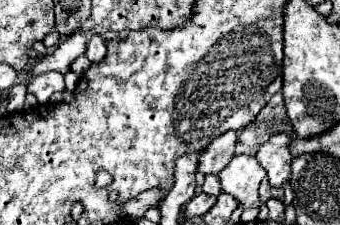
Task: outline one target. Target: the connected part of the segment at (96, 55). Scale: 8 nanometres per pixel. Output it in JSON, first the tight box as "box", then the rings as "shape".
{"box":[85,36,105,62],"shape":[[[93,36],[87,44],[87,50],[85,50],[85,56],[91,60],[91,62],[101,62],[105,58],[105,40],[101,36]]]}

